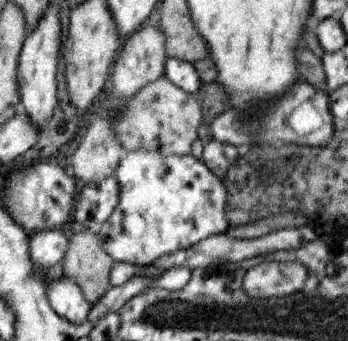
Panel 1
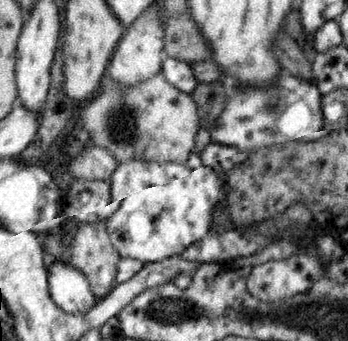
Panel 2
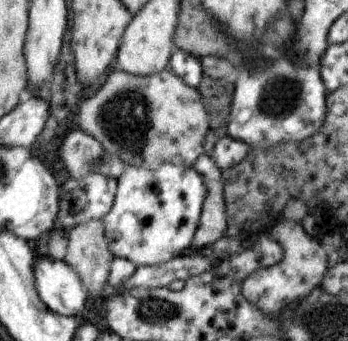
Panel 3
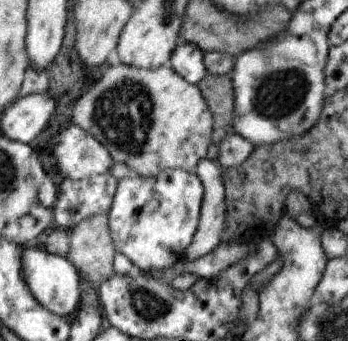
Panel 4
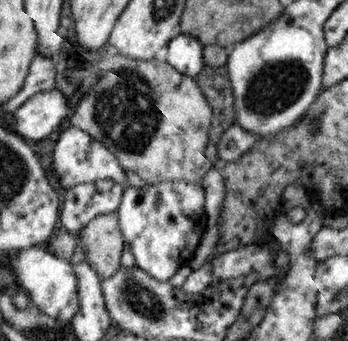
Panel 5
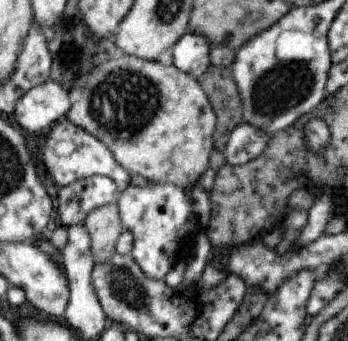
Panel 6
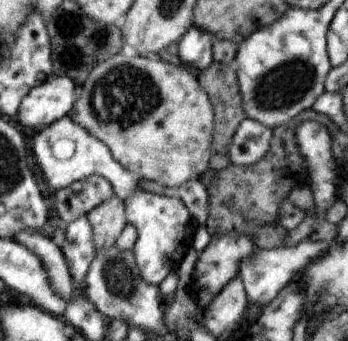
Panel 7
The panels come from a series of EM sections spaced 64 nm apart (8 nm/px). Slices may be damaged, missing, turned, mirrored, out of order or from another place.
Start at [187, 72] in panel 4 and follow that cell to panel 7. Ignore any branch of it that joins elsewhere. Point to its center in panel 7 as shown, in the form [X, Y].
[196, 49]

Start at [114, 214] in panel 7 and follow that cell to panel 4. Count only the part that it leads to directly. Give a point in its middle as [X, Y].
[91, 253]

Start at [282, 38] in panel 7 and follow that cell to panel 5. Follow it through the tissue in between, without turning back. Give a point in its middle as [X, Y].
[274, 76]

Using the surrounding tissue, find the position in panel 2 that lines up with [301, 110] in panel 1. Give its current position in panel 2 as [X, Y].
[295, 113]

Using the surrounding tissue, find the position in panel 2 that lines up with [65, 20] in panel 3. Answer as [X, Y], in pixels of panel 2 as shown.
[59, 23]

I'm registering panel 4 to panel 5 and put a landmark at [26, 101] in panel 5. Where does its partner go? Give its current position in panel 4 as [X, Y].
[21, 97]

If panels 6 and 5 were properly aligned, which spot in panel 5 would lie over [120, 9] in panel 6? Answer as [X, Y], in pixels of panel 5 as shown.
[115, 5]

